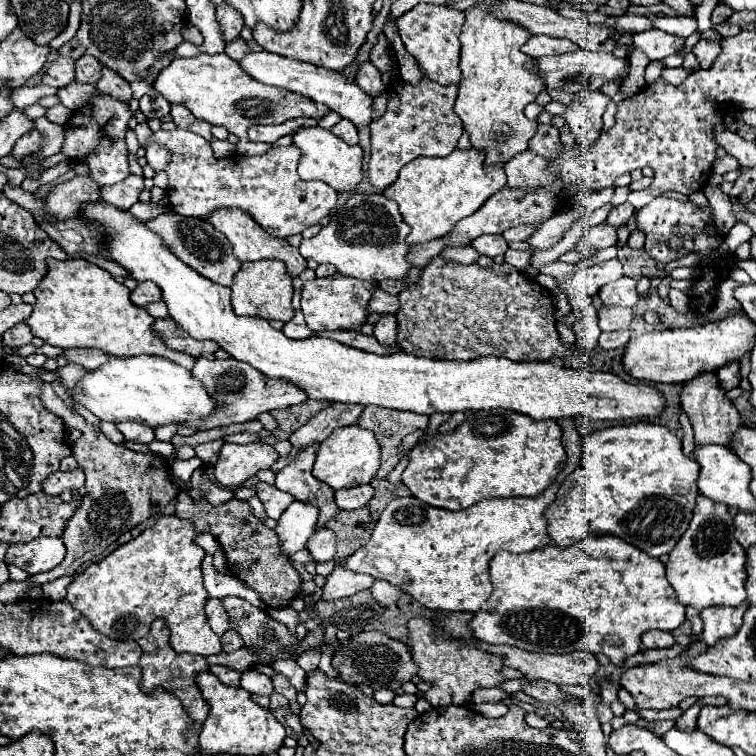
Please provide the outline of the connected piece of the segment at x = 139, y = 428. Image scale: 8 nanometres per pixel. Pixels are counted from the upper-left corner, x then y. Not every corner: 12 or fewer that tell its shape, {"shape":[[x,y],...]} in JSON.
{"shape":[[121,423],[117,429],[129,441],[151,443],[153,429],[139,423]]}

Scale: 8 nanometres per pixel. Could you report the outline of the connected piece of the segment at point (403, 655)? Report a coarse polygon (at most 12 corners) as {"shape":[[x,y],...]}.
{"shape":[[359,633],[333,659],[339,679],[397,691],[417,675],[411,649]]}

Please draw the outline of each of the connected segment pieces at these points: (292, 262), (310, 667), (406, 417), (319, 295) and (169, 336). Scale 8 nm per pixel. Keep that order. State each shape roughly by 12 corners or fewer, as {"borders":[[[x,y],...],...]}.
{"borders":[[[247,211],[205,217],[241,261],[277,259],[291,277],[305,267],[299,249],[269,235]],[[311,649],[296,661],[306,673],[318,667],[321,653]],[[365,407],[357,425],[375,433],[381,445],[377,477],[399,463],[401,439],[429,425],[411,411]],[[331,275],[303,283],[311,331],[361,329],[377,285]],[[171,317],[155,319],[153,331],[169,349],[193,357],[213,355],[213,341],[189,337]]]}

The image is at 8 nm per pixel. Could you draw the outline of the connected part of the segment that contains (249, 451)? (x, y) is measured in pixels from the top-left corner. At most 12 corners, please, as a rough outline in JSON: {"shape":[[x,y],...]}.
{"shape":[[225,443],[215,477],[239,487],[279,453],[267,443]]}

